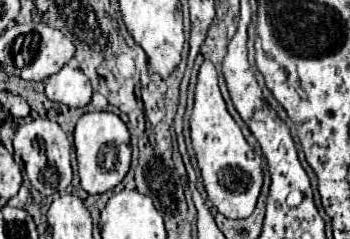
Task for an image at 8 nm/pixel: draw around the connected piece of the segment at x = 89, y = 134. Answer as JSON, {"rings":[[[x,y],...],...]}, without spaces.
{"rings":[[[92,111],[78,119],[74,129],[74,147],[78,157],[78,173],[82,181],[82,189],[90,195],[100,195],[112,191],[126,177],[132,161],[130,135],[124,121],[106,111]]]}

